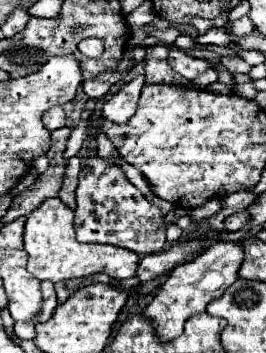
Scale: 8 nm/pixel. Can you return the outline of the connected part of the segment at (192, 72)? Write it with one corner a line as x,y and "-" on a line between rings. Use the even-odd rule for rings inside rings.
171,47
167,61
169,61
169,65
171,65
179,75
183,75
183,77
187,77
187,79
195,79
195,77
199,77
201,73
205,73
205,71
211,67
209,61
183,55
183,51
177,49
177,47

